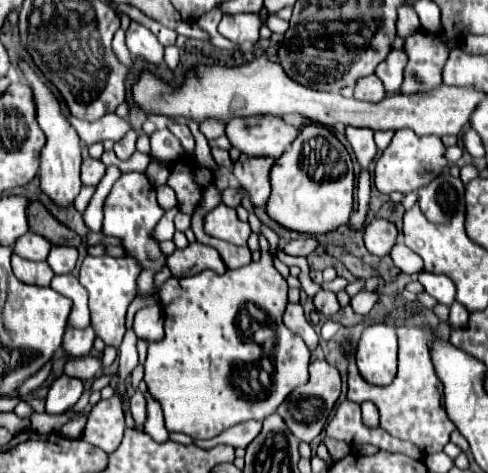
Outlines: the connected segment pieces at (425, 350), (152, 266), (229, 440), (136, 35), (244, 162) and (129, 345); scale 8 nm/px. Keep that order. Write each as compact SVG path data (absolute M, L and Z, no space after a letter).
M412 325L398 327L398 373L386 387L364 383L354 361L352 341L344 341L340 345L342 355L348 361L348 399L354 403L372 401L382 415L382 429L386 429L392 437L418 445L420 451L422 443L448 443L448 433L456 429L444 409L444 385L438 379L430 357L430 341L434 341L434 335L426 329L418 329Z
M124 173L114 183L110 195L104 201L104 229L102 229L102 233L118 237L124 251L126 251L126 255L134 257L142 265L142 271L138 275L138 295L154 295L154 277L164 267L164 261L166 261L166 255L160 251L160 245L158 245L158 241L154 237L154 229L156 229L158 221L162 219L162 215L164 215L164 209L156 201L156 189L154 189L154 185L148 181L148 177L144 173Z
M244 421L242 425L230 427L226 429L226 433L214 437L209 440L194 440L194 444L202 449L210 449L224 443L224 445L232 445L232 447L248 447L252 443L252 439L258 437L258 433L262 431L262 423L260 421Z
M132 21L130 29L126 31L126 47L134 57L148 61L156 67L164 63L164 47L158 43L152 31L148 31L136 21Z
M242 157L232 165L232 173L238 179L240 187L248 193L250 203L254 207L264 207L266 197L270 195L270 171L272 159L270 157Z
M126 331L124 341L122 341L120 349L118 349L118 361L120 361L118 373L120 373L120 391L122 391L122 395L126 395L124 393L124 381L130 377L132 369L138 365L136 343L138 343L138 337L134 335L134 331Z

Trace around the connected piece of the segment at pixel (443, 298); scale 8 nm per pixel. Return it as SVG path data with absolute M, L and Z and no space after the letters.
M422 271L422 273L418 275L418 281L422 283L424 291L426 291L428 295L432 295L438 303L448 305L448 307L454 303L454 293L456 293L456 289L454 289L454 283L452 283L446 275L434 275L434 273Z

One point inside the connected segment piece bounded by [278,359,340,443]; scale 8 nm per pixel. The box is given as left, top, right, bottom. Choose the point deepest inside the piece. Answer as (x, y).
(306, 411)

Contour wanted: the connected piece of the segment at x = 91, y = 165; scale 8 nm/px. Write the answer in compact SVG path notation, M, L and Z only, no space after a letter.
M84 159L82 161L82 185L90 185L96 187L100 183L100 179L104 177L104 163L102 161L94 161L94 159Z

